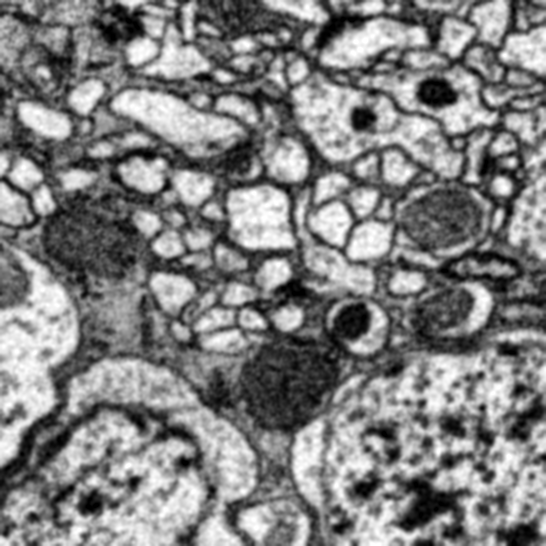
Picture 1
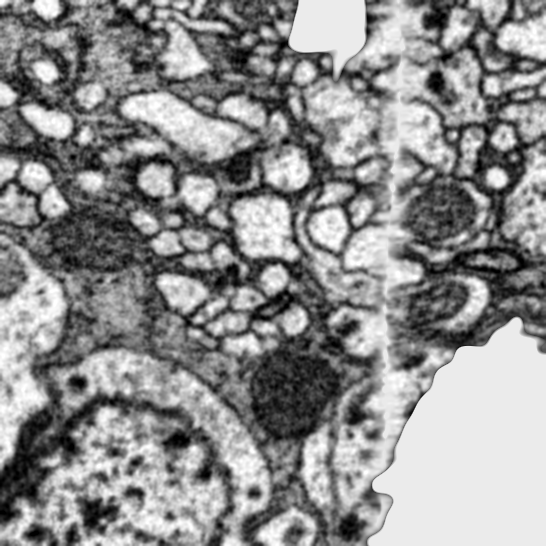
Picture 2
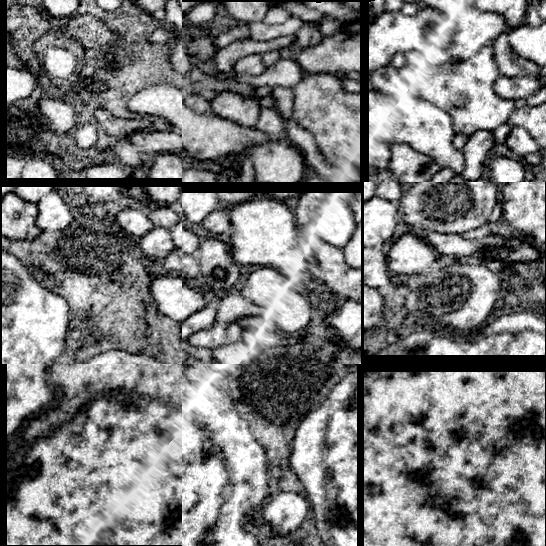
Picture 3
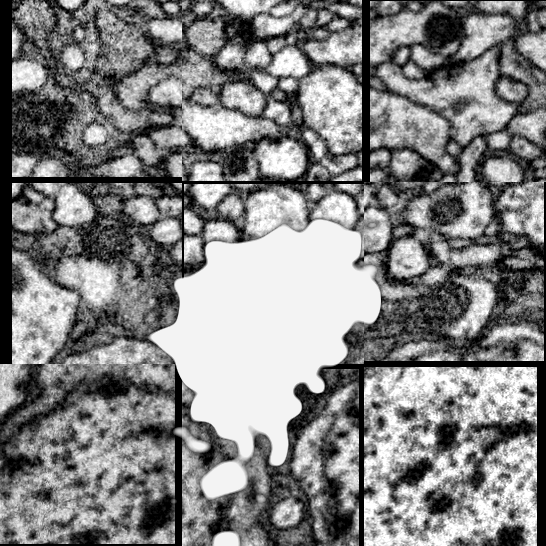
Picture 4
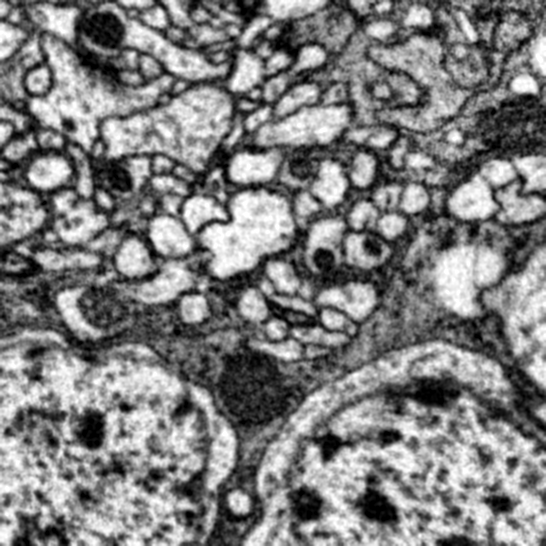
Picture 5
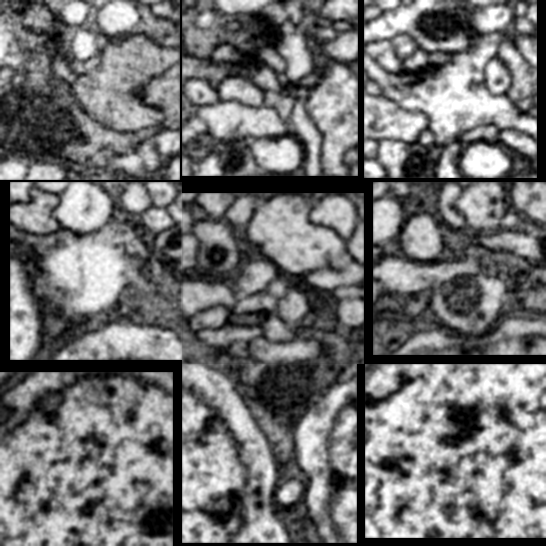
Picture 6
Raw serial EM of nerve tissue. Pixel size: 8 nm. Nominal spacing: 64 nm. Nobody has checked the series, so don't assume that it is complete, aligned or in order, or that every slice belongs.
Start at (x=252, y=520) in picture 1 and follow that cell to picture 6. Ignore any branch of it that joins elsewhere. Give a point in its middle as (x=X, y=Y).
(x=289, y=494)

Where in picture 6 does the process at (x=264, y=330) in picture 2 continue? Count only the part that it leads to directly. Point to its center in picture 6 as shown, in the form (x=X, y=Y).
(x=276, y=330)

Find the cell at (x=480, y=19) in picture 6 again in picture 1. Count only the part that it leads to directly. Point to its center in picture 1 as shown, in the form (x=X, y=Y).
(x=454, y=37)

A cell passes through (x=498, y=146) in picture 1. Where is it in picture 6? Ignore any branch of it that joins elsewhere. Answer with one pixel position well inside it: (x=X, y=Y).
(x=522, y=143)

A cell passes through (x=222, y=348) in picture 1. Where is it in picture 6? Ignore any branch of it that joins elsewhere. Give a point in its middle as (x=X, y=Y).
(x=299, y=351)

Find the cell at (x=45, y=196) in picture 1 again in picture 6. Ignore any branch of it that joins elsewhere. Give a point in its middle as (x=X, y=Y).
(x=84, y=206)

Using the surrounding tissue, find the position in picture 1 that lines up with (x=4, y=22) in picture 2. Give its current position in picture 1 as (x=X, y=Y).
(x=10, y=15)

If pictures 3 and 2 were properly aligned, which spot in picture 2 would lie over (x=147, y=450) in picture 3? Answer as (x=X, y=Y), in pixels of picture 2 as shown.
(x=147, y=456)

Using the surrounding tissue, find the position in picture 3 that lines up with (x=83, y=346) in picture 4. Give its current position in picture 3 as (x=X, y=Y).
(x=71, y=353)

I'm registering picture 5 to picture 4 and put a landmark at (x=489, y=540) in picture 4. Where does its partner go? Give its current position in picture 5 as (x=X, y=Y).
(x=53, y=531)

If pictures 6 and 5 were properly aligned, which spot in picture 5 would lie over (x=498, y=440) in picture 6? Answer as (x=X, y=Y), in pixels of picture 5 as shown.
(x=55, y=444)

